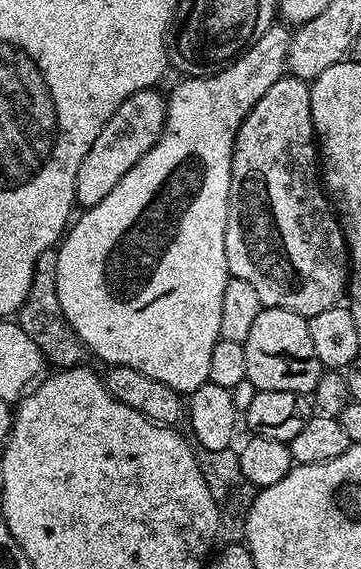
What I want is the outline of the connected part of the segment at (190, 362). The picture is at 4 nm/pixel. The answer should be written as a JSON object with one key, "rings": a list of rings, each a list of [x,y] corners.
{"rings":[[[274,25],[269,30],[260,32],[253,42],[232,63],[222,67],[219,73],[182,78],[182,83],[173,92],[168,92],[165,127],[155,143],[147,149],[147,153],[143,153],[143,157],[139,157],[135,165],[131,165],[131,169],[127,169],[127,173],[123,173],[119,185],[115,185],[115,189],[111,189],[111,193],[107,193],[103,201],[82,210],[81,216],[76,216],[75,222],[60,240],[55,251],[55,282],[59,305],[63,309],[65,320],[73,326],[73,332],[105,365],[139,369],[139,373],[147,373],[147,377],[155,377],[155,381],[163,381],[163,385],[171,385],[171,389],[182,393],[198,391],[204,383],[209,382],[211,349],[215,349],[217,340],[221,338],[219,316],[223,314],[223,289],[227,289],[227,281],[231,277],[225,252],[225,234],[229,220],[229,190],[233,180],[233,144],[237,142],[237,130],[240,129],[241,122],[249,116],[250,109],[261,100],[263,93],[267,93],[267,89],[271,89],[271,85],[283,78],[289,36],[290,32],[284,26]]]}

